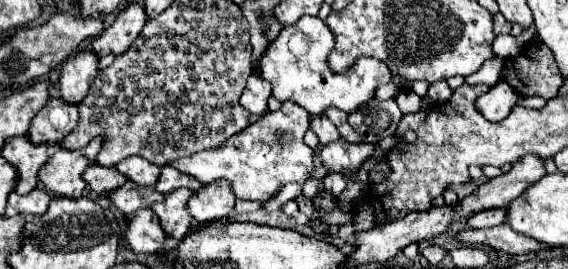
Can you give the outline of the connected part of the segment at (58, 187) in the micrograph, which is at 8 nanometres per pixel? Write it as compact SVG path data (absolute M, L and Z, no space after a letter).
M95 137L79 151L65 151L57 149L49 161L41 167L41 173L37 173L39 181L45 185L47 191L77 199L81 197L85 189L85 181L81 179L81 173L95 163L95 157L101 149L101 137Z

